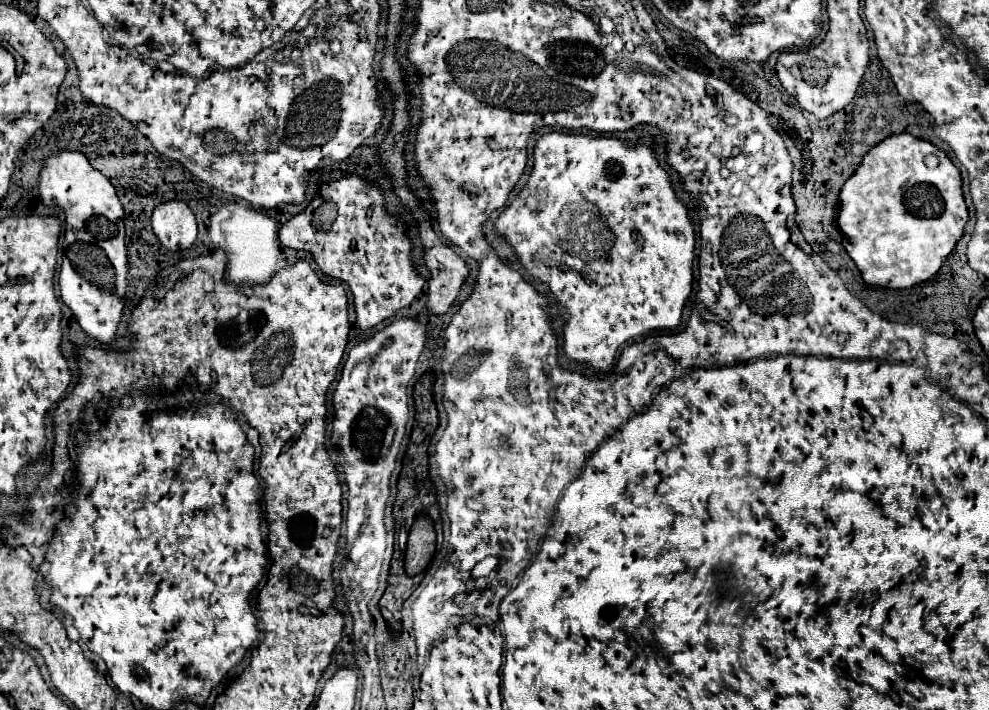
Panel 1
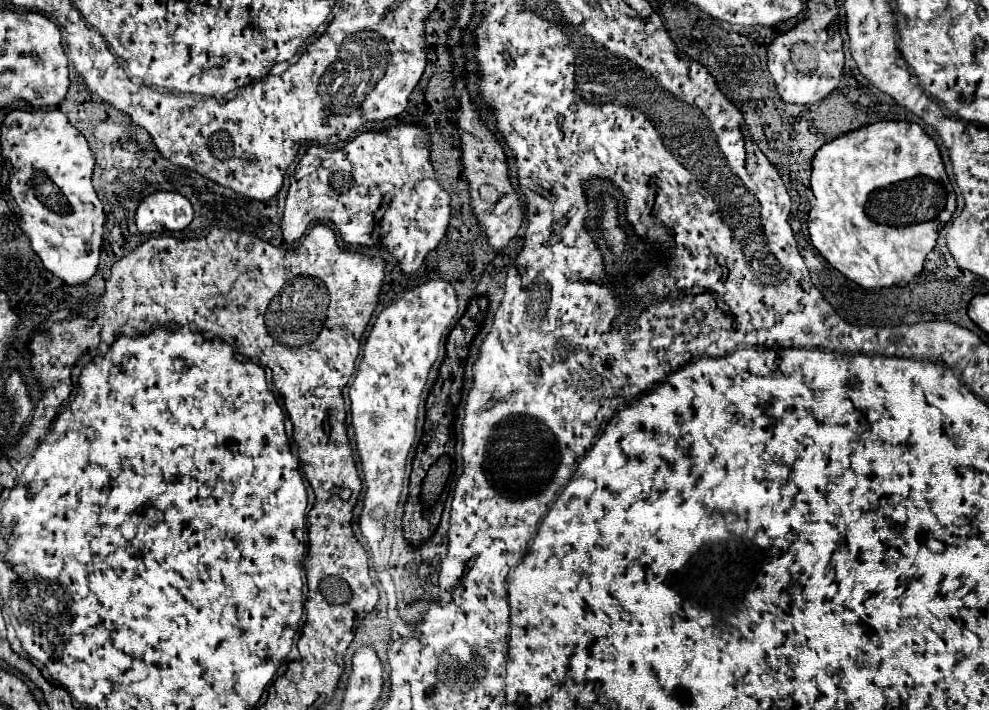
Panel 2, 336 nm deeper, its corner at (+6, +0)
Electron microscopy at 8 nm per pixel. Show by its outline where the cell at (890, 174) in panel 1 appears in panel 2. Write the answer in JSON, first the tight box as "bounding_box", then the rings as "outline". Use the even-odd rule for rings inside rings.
{"bounding_box":[808,121,956,289],"outline":[[[878,121],[872,125],[864,125],[856,131],[850,131],[846,135],[840,135],[828,143],[824,143],[812,159],[812,191],[816,197],[816,205],[810,209],[808,215],[808,229],[810,229],[810,237],[814,247],[826,257],[826,261],[838,269],[844,277],[848,277],[850,281],[858,283],[864,289],[876,289],[884,287],[892,287],[892,285],[908,285],[916,275],[922,273],[924,269],[924,259],[926,255],[934,249],[936,239],[938,239],[938,231],[944,227],[946,221],[950,221],[954,209],[956,209],[956,197],[950,185],[950,179],[944,171],[944,163],[940,157],[940,151],[936,147],[936,143],[924,133],[924,129],[916,123],[908,123],[908,121]]]}

